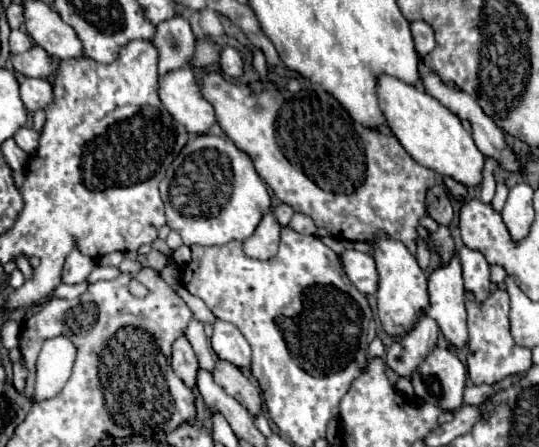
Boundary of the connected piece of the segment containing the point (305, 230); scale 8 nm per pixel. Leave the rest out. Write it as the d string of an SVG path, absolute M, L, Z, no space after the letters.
M295 214L289 222L289 228L293 228L299 234L315 234L315 230L317 230L315 222L305 214Z

